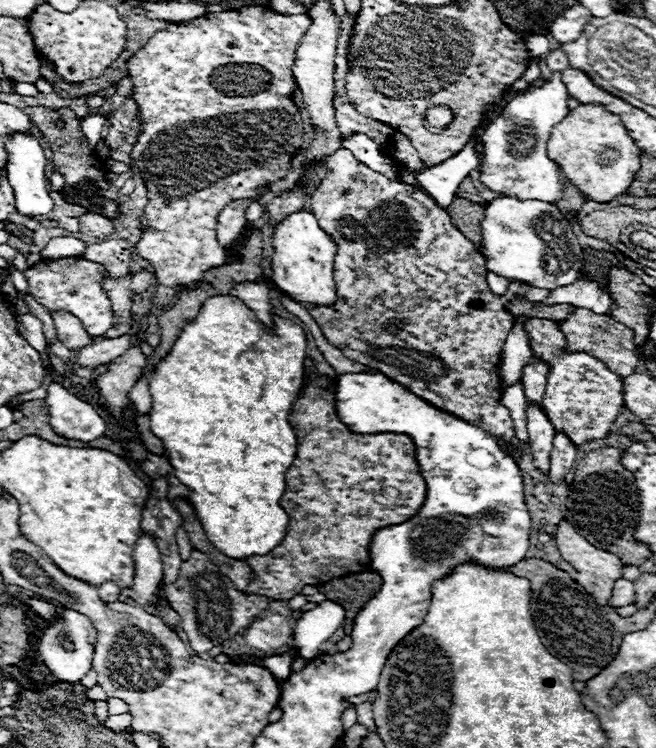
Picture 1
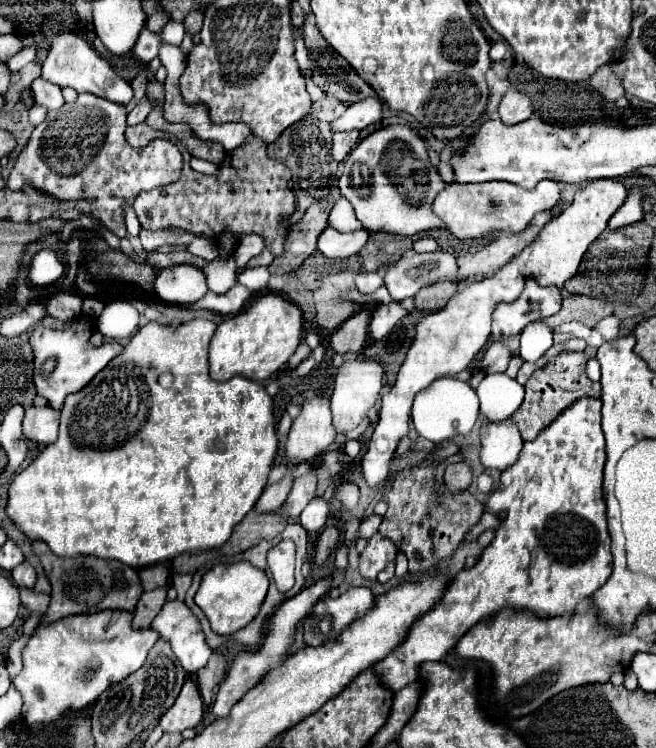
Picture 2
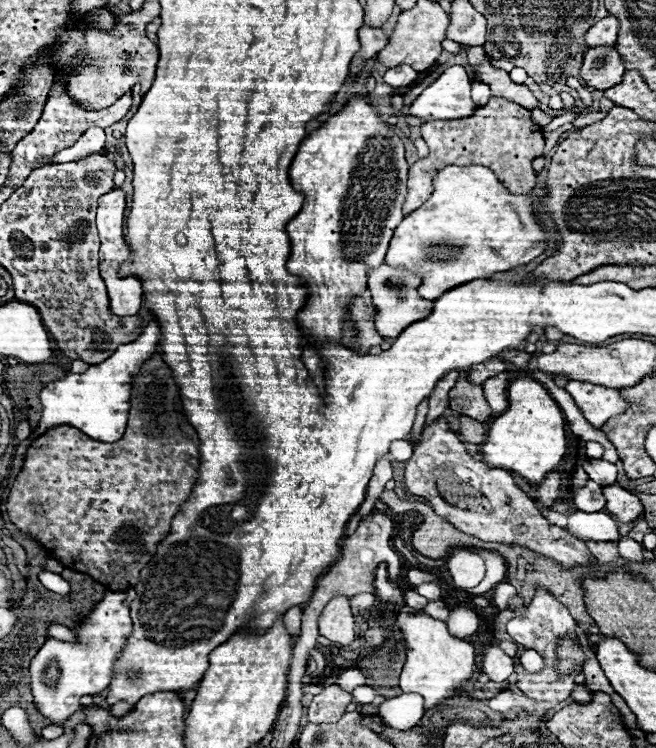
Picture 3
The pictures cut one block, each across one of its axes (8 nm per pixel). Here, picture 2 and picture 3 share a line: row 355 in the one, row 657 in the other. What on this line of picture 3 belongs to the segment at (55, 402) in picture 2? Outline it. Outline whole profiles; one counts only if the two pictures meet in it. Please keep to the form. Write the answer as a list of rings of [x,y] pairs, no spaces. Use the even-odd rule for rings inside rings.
[[[108,590],[104,600],[82,620],[80,630],[76,630],[78,642],[60,642],[48,638],[38,654],[32,658],[32,696],[36,710],[46,716],[54,726],[64,726],[66,720],[82,708],[80,698],[92,692],[102,692],[112,682],[114,662],[122,654],[126,640],[132,632],[132,620],[128,608],[122,604],[126,590]]]

